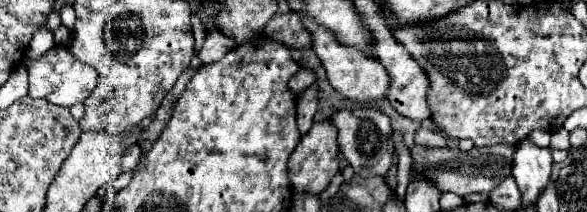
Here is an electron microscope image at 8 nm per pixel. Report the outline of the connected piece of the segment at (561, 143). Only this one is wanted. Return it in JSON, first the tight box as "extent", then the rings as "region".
{"extent":[548,128,570,150],"region":[[[560,128],[560,130],[552,132],[552,140],[550,140],[550,146],[548,146],[548,148],[550,148],[550,150],[570,148],[570,144],[568,144],[568,132],[566,132],[564,128]]]}

